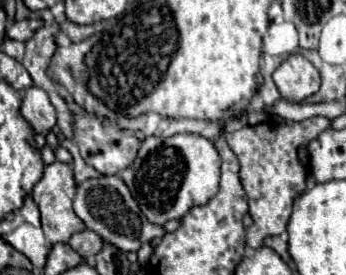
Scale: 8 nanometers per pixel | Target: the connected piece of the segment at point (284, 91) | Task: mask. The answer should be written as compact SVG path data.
M291 55L273 73L273 81L283 99L289 103L301 103L319 91L319 73L301 55Z

